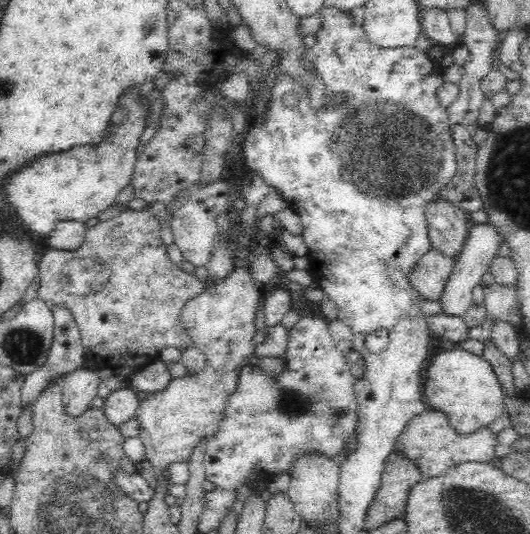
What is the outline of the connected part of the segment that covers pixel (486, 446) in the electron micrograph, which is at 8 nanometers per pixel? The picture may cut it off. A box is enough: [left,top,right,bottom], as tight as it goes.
[394,409,499,478]

